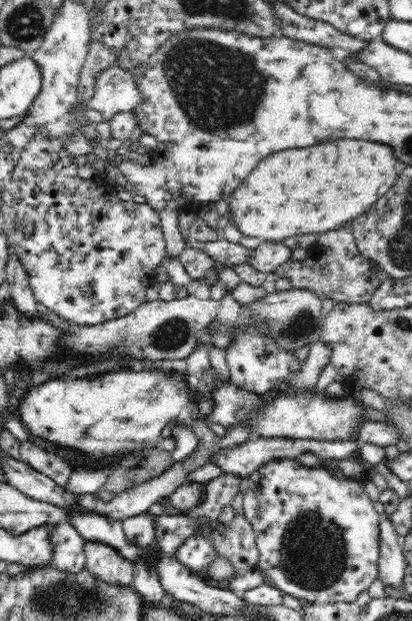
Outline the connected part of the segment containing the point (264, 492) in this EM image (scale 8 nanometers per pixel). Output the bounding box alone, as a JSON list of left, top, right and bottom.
[240,458,382,604]

